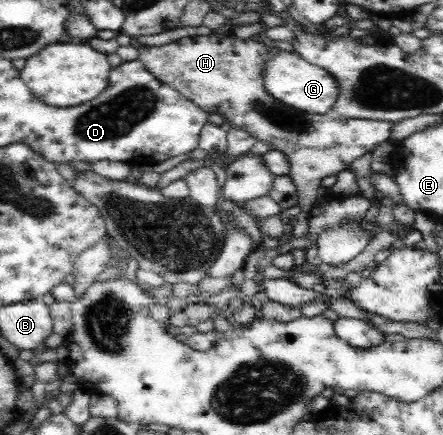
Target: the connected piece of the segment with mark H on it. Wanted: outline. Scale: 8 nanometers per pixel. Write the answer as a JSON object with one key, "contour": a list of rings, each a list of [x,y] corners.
{"contour":[[[211,33],[182,37],[166,45],[138,45],[135,49],[139,60],[156,79],[193,101],[208,116],[216,114],[223,117],[231,129],[245,131],[256,141],[269,145],[270,150],[279,151],[284,155],[288,164],[287,174],[292,178],[297,191],[297,206],[300,211],[310,213],[314,209],[322,191],[319,186],[322,179],[346,170],[354,159],[372,152],[378,143],[389,141],[389,127],[392,123],[371,119],[346,119],[342,116],[332,116],[332,113],[326,115],[308,113],[274,98],[264,84],[266,79],[264,65],[272,61],[276,55],[282,54],[283,50],[276,45],[267,45],[263,41],[258,41],[254,36],[244,40],[233,34]]]}

